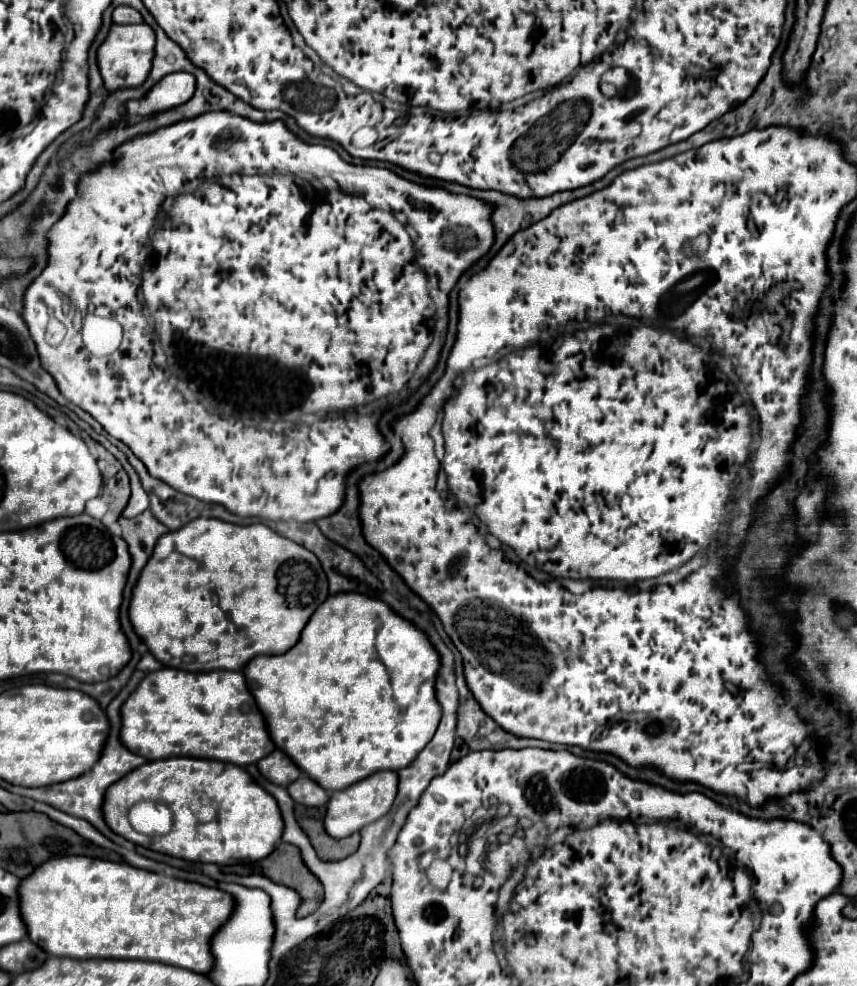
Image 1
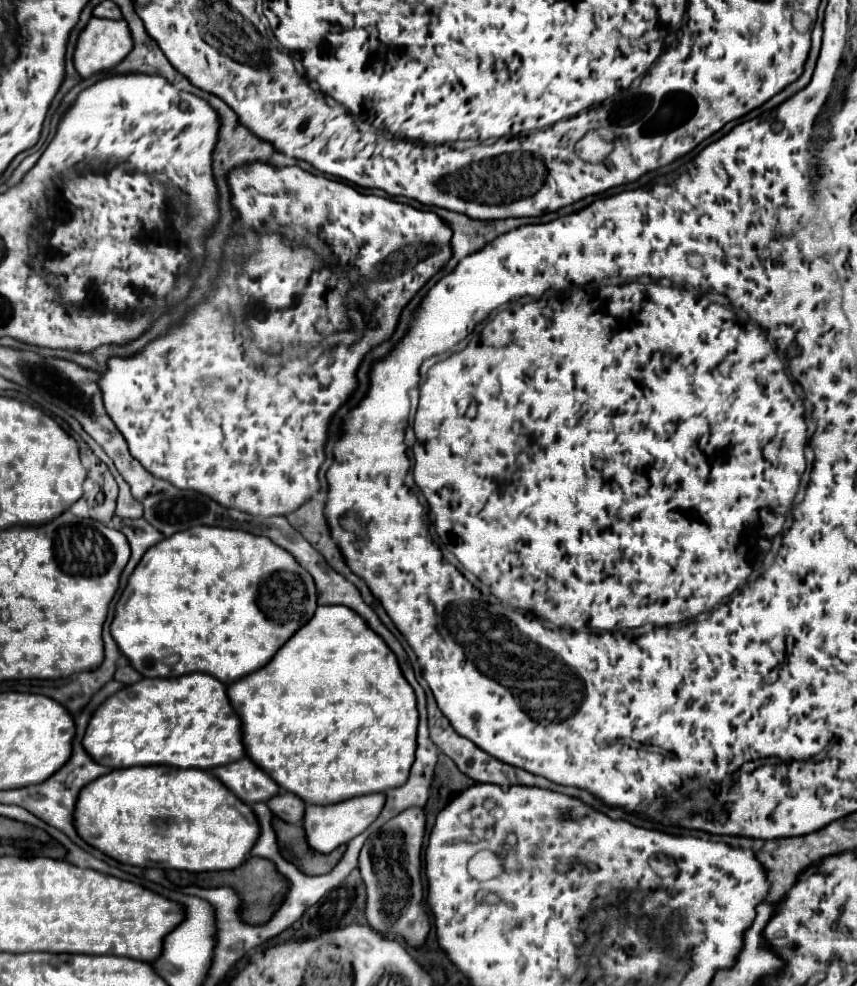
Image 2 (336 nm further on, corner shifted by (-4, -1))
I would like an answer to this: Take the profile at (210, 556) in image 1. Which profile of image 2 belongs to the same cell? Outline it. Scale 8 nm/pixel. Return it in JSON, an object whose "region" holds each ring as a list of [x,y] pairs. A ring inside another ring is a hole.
{"region":[[[193,526],[163,538],[145,552],[115,606],[111,636],[143,678],[177,678],[203,672],[231,684],[263,668],[311,620],[315,608],[317,590],[313,578],[289,552],[277,548],[265,536],[253,536],[245,530]]]}

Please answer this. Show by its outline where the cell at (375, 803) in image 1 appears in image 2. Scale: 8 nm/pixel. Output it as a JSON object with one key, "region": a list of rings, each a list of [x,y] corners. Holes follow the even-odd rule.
{"region":[[[367,794],[367,796],[357,796],[339,804],[331,806],[315,806],[307,804],[305,816],[303,816],[303,830],[305,830],[305,840],[307,844],[321,854],[333,852],[337,846],[347,844],[351,838],[361,834],[363,830],[369,828],[369,824],[381,814],[385,806],[385,794]]]}

